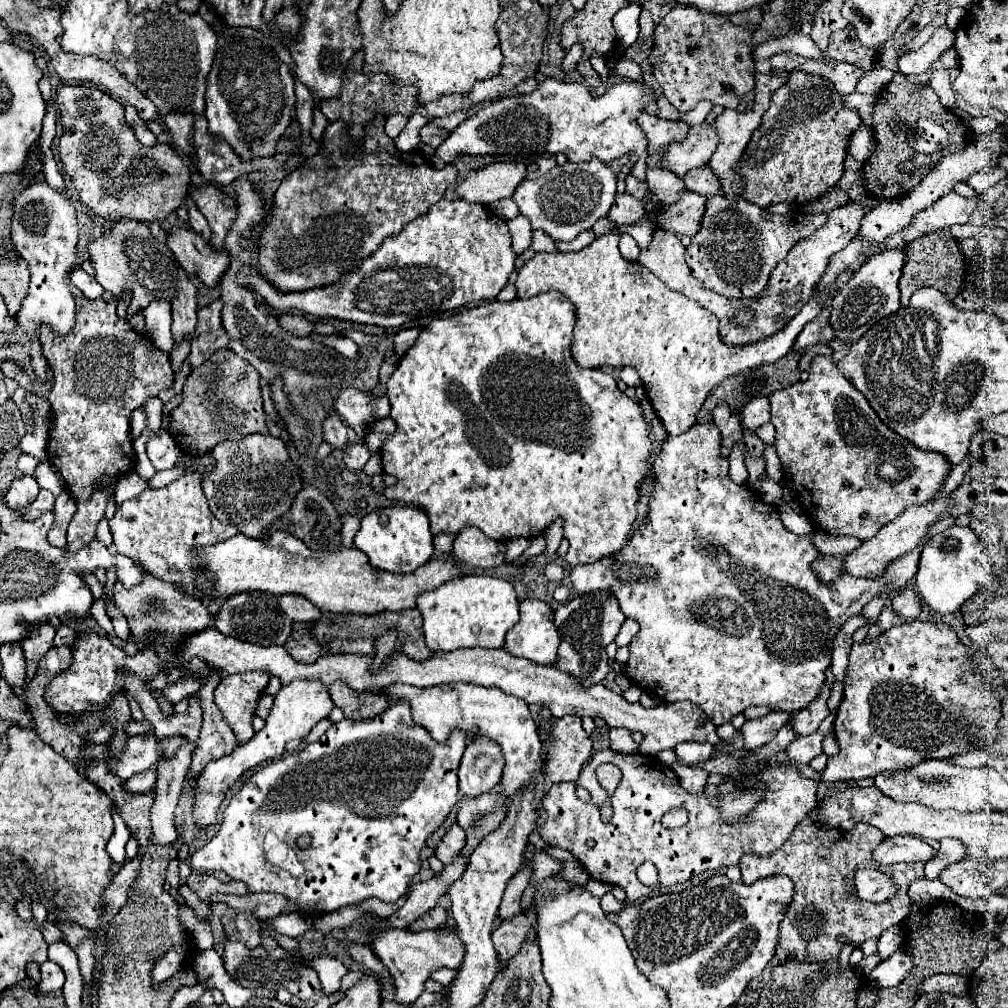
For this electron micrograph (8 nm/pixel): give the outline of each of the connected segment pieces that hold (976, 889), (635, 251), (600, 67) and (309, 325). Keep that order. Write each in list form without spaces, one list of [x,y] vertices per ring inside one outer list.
[[[962,860],[958,864],[952,864],[948,866],[942,874],[940,874],[940,880],[950,886],[958,896],[976,896],[976,898],[982,898],[982,896],[988,896],[988,876],[980,874],[976,876],[974,872],[974,860]]]
[[[620,234],[620,252],[622,252],[624,258],[636,262],[636,258],[640,254],[640,248],[638,248],[636,240],[630,234]]]
[[[593,53],[590,57],[590,63],[596,72],[600,75],[600,77],[607,82],[610,76],[609,70],[606,67],[606,58],[602,54]]]
[[[280,314],[278,316],[278,324],[288,330],[290,334],[299,337],[308,336],[313,332],[314,324],[303,316],[294,316],[294,314]]]

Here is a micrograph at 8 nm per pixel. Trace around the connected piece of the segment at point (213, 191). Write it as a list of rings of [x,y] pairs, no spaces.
[[[212,184],[192,188],[192,190],[188,190],[188,194],[212,228],[214,236],[210,238],[210,244],[216,250],[222,250],[224,248],[224,236],[226,236],[228,228],[232,226],[232,220],[236,214],[234,200]]]

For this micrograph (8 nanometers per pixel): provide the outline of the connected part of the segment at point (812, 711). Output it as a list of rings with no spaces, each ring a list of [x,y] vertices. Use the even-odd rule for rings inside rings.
[[[824,686],[820,696],[808,708],[792,714],[788,724],[796,736],[810,736],[818,730],[822,720],[828,716],[828,706],[826,706],[828,696],[830,696],[830,690],[828,690],[828,686]]]

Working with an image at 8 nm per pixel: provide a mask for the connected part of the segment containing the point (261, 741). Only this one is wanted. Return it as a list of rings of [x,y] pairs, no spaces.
[[[296,680],[296,684],[288,684],[288,688],[280,688],[280,692],[274,698],[274,706],[270,710],[270,716],[266,718],[266,726],[254,734],[254,738],[246,744],[240,744],[232,754],[222,756],[218,760],[212,760],[206,764],[202,774],[196,778],[196,796],[194,796],[194,826],[196,830],[204,830],[218,820],[218,808],[224,800],[224,794],[232,788],[232,784],[250,768],[274,760],[284,752],[284,746],[288,740],[298,738],[302,740],[312,726],[316,726],[320,720],[328,718],[328,712],[332,708],[332,700],[328,696],[328,690],[324,684],[316,684],[310,680]]]

